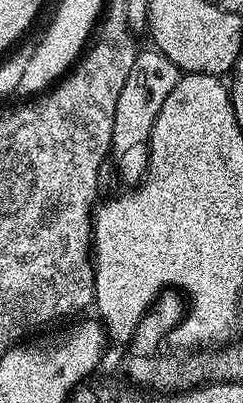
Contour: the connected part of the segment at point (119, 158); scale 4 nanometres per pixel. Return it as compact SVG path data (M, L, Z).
M158 50L140 51L133 62L133 70L129 70L129 78L125 78L125 87L121 90L121 98L117 98L117 114L113 114L113 138L111 139L110 159L115 160L115 168L128 185L134 186L142 181L149 163L149 145L151 131L157 122L157 114L161 114L161 106L165 106L165 98L173 94L173 86L177 86L180 70L176 64L169 62L165 54Z

